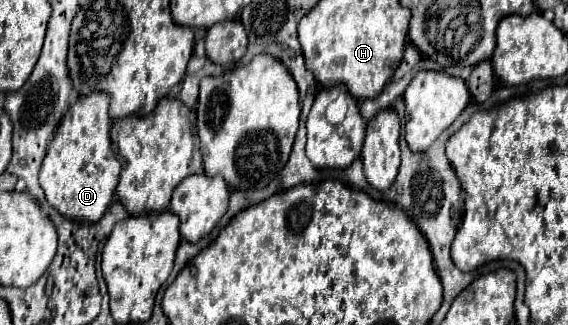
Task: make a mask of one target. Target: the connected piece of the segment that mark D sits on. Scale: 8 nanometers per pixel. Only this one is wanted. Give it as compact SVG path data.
M94 93L70 105L44 157L40 185L46 193L46 201L68 219L98 221L114 199L120 161L110 143L112 121L108 117L108 103L110 99L106 93Z

